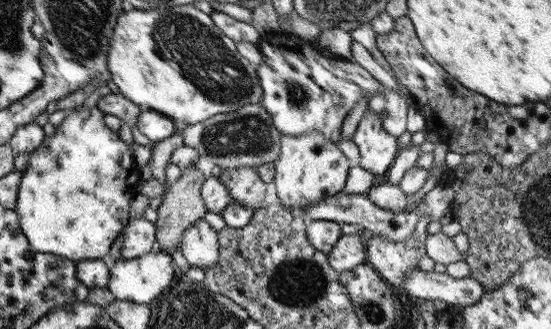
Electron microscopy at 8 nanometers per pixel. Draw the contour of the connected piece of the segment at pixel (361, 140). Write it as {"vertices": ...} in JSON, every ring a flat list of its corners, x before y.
{"vertices":[[366,110,357,123,351,140,360,153,359,167,382,180,399,153,396,138,381,126,380,115]]}

